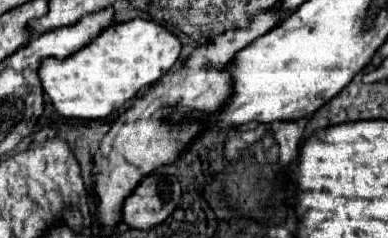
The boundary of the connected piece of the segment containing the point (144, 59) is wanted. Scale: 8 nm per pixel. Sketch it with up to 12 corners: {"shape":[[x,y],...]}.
{"shape":[[153,20],[39,66],[65,118],[103,118],[177,62]]}

